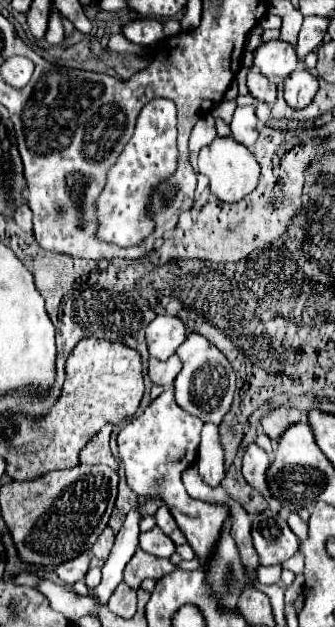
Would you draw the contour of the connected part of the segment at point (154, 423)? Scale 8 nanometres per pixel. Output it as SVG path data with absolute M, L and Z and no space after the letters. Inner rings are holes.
M167 388L159 398L155 398L141 416L131 418L117 434L119 458L125 464L127 484L139 496L153 496L167 502L173 518L177 520L181 532L187 542L195 550L199 560L207 560L213 556L215 540L219 538L221 526L229 514L225 504L209 504L203 500L195 500L187 494L181 472L195 462L199 438L201 438L203 420L191 416L175 402L173 390Z

